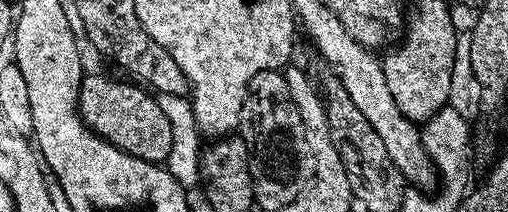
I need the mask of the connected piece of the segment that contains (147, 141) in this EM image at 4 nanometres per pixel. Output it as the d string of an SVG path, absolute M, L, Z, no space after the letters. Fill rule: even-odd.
M87 73L78 93L78 113L94 133L116 148L145 162L165 163L168 152L172 152L172 124L168 124L168 116L160 112L158 99L149 89L125 81Z

